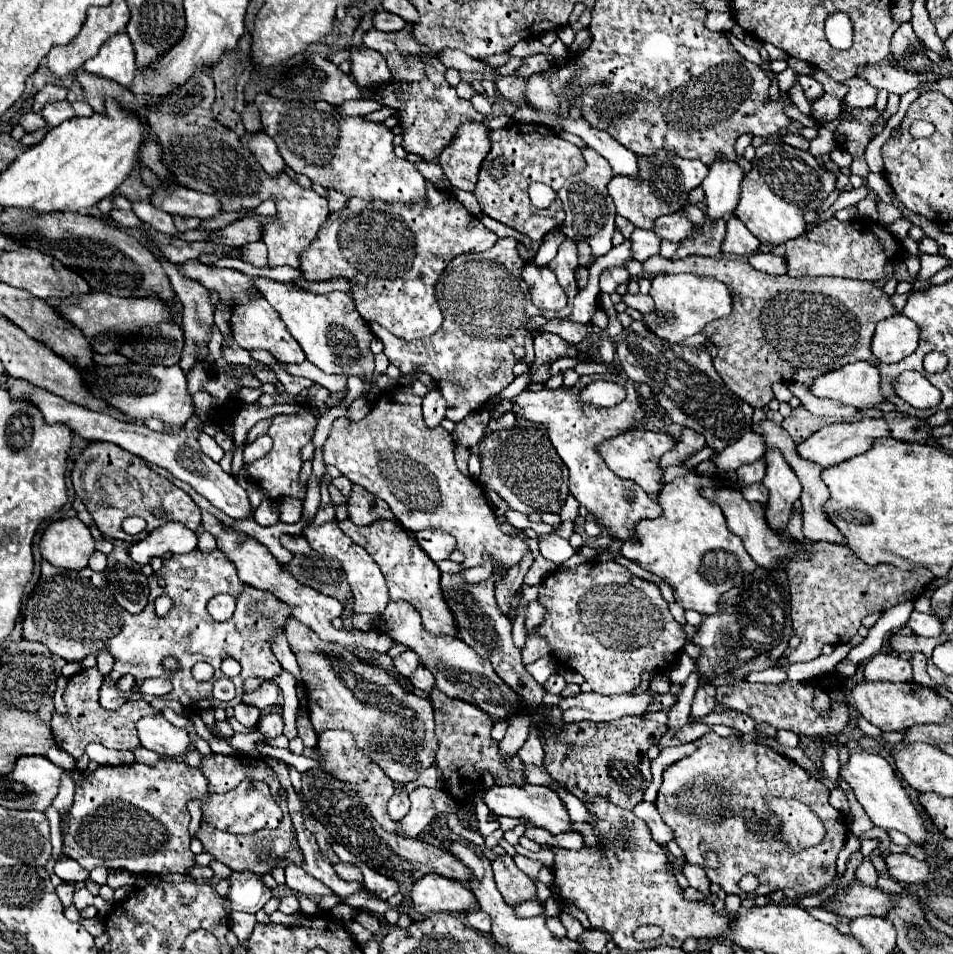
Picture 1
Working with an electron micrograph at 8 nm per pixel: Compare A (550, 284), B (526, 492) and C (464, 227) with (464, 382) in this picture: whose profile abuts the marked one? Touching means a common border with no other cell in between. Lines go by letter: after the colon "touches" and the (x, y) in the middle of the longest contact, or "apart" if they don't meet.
A: touches (531, 296)
B: apart
C: touches (436, 299)

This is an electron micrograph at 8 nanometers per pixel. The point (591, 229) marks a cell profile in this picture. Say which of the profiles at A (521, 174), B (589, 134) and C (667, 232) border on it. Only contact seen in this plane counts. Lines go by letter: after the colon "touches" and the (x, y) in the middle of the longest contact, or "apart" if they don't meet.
A: touches (576, 173)
B: touches (602, 156)
C: apart

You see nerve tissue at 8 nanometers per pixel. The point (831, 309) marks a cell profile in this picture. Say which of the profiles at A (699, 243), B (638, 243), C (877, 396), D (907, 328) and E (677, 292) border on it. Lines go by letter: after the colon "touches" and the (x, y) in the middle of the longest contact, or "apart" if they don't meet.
A: touches (697, 254)
B: touches (650, 256)
C: touches (844, 365)
D: touches (874, 333)
E: touches (708, 276)

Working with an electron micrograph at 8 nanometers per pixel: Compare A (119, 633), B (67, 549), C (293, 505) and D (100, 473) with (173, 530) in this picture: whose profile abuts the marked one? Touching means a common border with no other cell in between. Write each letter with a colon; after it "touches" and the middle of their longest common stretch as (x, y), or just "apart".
A: touches (181, 553)
B: apart
C: apart
D: touches (163, 526)

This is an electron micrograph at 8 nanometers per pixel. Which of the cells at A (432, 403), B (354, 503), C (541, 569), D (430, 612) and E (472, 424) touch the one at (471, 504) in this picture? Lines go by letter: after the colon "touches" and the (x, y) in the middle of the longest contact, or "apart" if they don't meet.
A: touches (423, 418)
B: touches (378, 498)
C: touches (528, 545)
D: touches (404, 528)
E: touches (452, 440)

